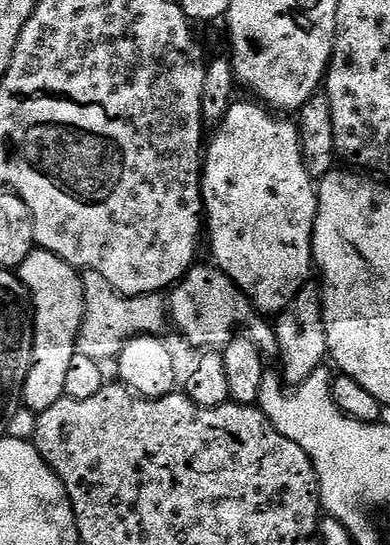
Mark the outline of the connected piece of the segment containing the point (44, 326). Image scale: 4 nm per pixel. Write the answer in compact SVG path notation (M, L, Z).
M38 247L31 252L29 259L25 259L25 263L19 265L17 272L31 294L35 327L33 355L29 375L25 379L22 404L38 415L49 411L49 407L53 407L53 403L57 403L65 391L69 362L77 351L85 311L83 279L75 266L65 263L65 259L53 255L48 249Z

